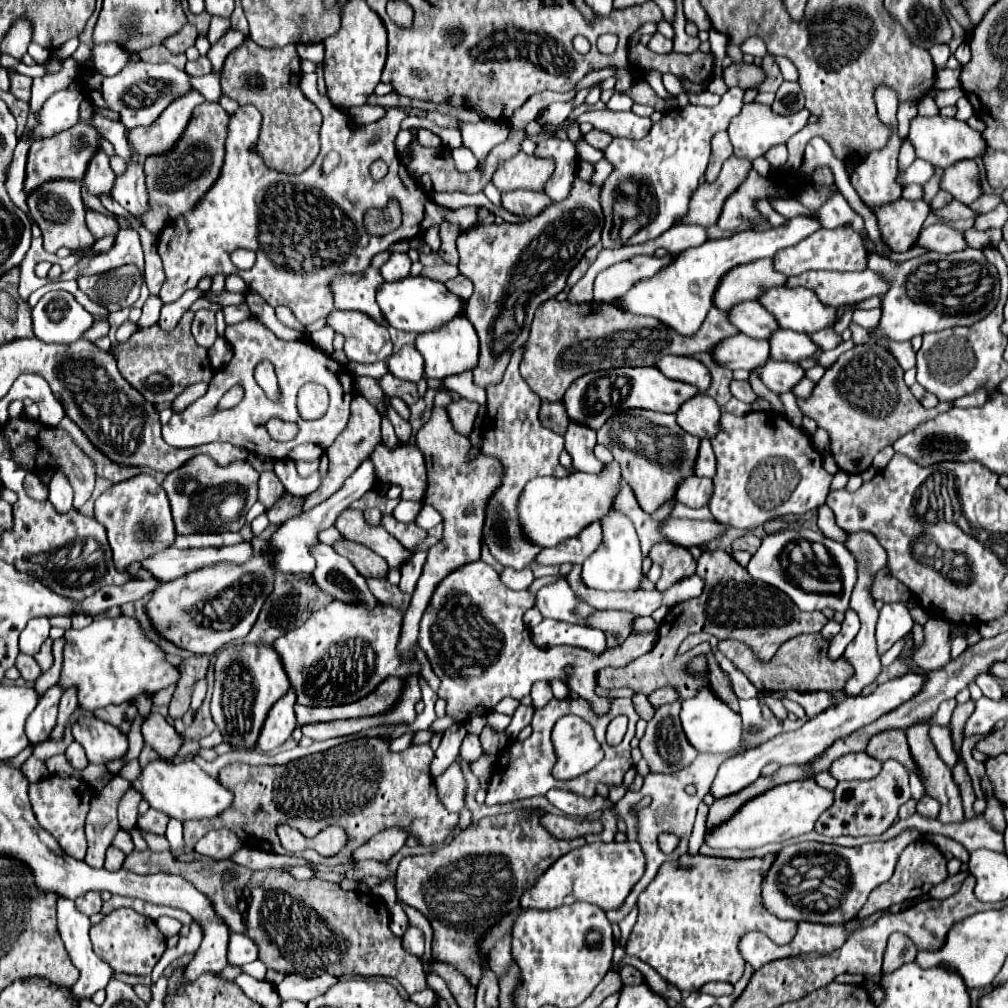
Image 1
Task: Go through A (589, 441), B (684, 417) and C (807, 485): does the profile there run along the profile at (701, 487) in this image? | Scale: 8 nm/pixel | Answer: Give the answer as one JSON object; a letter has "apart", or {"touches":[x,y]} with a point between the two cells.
{"A":"apart","B":"apart","C":{"touches":[711,492]}}

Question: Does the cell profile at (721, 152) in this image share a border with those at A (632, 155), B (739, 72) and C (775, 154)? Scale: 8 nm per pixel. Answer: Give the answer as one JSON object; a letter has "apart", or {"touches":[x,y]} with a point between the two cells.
{"A":{"touches":[710,149]},"B":"apart","C":"apart"}

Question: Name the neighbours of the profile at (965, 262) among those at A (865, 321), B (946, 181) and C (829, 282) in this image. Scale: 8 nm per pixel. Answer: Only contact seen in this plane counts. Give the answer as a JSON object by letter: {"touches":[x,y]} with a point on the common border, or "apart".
{"A":{"touches":[878,321]},"B":"apart","C":{"touches":[883,277]}}

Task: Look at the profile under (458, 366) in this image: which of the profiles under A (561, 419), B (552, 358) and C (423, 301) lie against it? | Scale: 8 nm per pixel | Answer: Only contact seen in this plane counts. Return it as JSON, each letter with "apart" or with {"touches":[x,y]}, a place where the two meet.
{"A":"apart","B":"apart","C":{"touches":[441,326]}}

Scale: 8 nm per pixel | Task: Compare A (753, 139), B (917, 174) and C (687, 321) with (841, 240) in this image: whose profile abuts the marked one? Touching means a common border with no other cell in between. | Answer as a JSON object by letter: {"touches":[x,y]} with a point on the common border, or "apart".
{"A":"apart","B":"apart","C":{"touches":[796,243]}}

